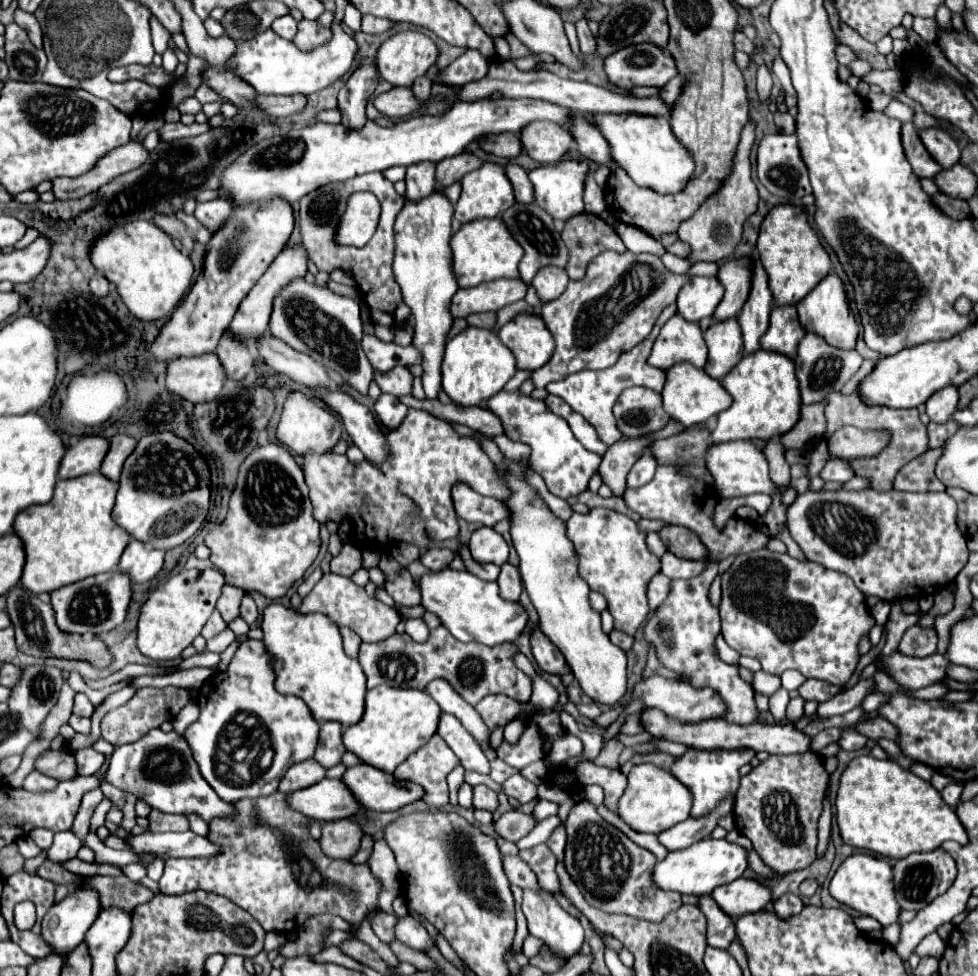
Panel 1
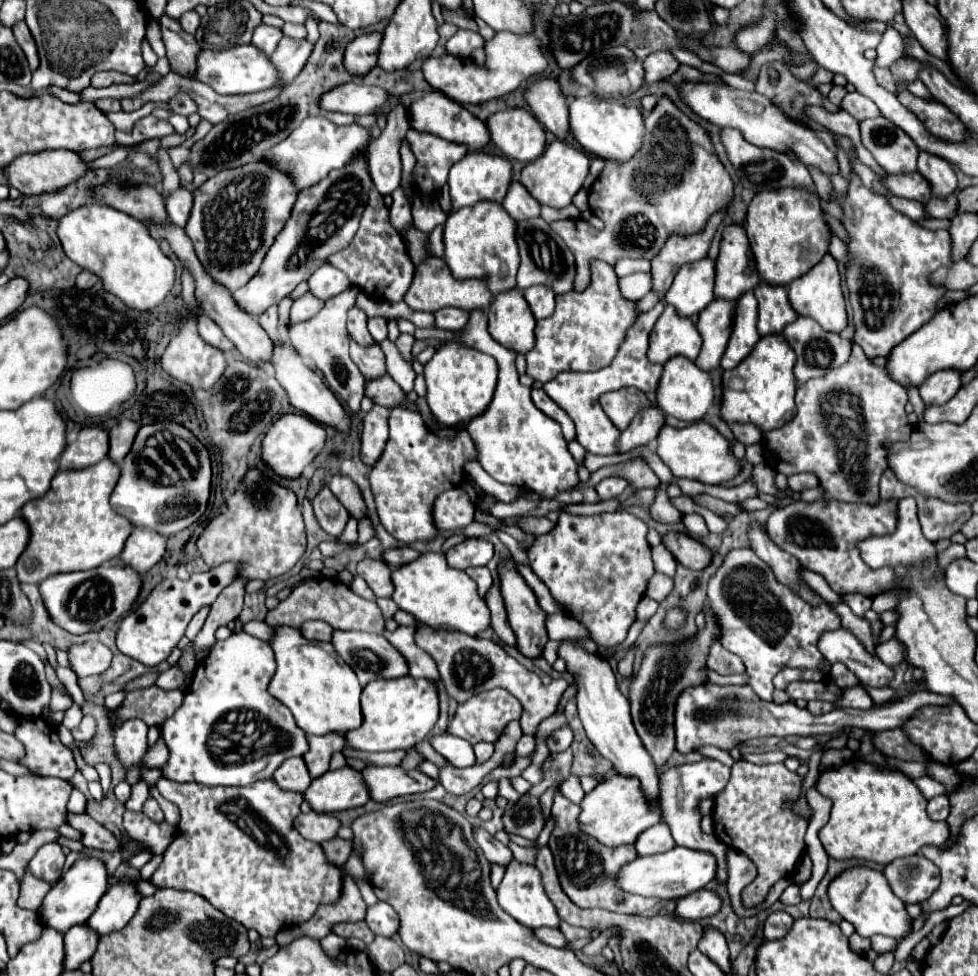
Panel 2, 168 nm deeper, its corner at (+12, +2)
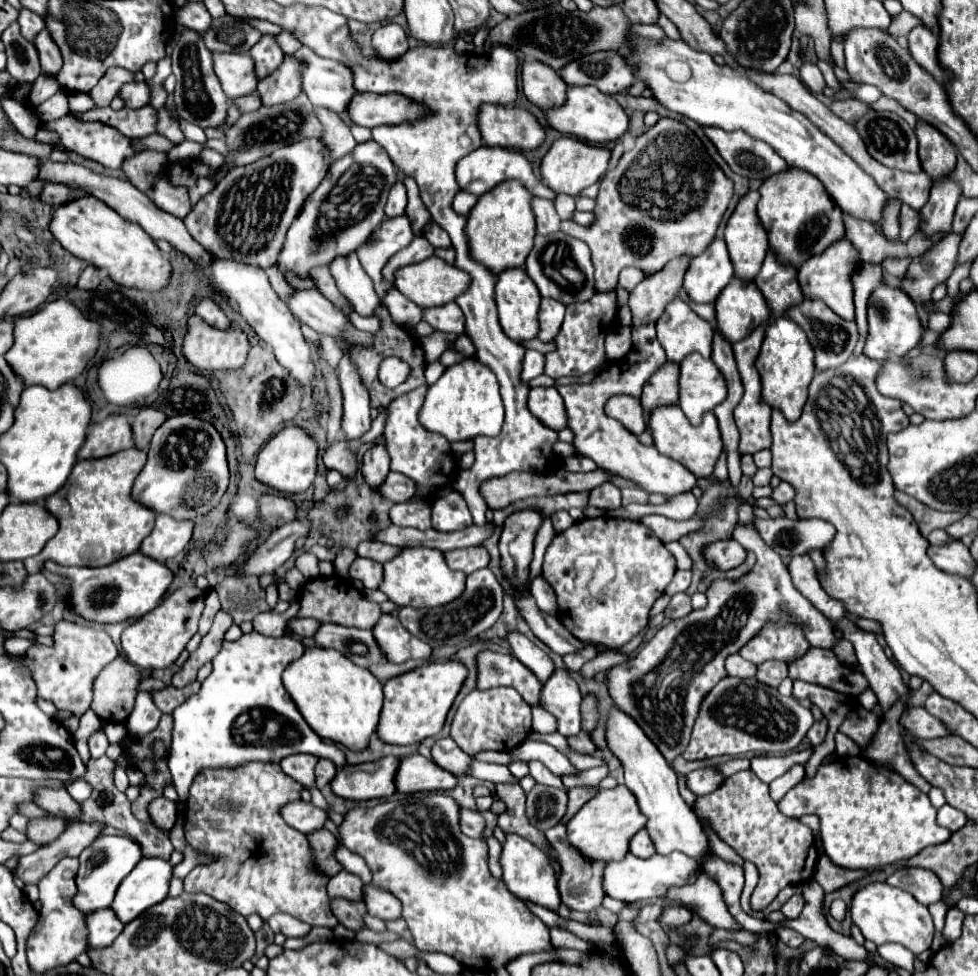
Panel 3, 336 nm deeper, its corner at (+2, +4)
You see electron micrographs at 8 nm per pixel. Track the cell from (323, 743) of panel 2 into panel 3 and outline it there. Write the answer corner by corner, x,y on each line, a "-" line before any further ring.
320,759
316,765
316,787
322,789
328,785
336,775
336,765
330,759

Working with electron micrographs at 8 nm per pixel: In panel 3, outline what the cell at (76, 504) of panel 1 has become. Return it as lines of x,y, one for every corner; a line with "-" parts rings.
132,447
102,459
76,461
70,473
72,481
68,481
70,489
62,487
58,493
46,499
46,509
56,515
56,519
60,521
60,529
46,543
40,555
24,561
26,571
36,573
46,559
52,559
60,565
102,567
138,551
144,537
152,533
156,521
156,513
152,509
132,499
134,479
146,465
146,459
146,451

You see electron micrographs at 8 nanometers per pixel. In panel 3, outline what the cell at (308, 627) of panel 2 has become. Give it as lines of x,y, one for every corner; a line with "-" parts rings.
290,619
288,621
288,629
292,631
292,633
298,633
300,637
312,637
314,635
314,629
318,629
318,621
314,621
314,619

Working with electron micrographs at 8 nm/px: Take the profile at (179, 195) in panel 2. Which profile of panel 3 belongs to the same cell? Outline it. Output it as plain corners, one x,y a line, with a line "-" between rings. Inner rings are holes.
156,181
152,185
152,189
148,191
148,197
154,201
156,207
160,207
162,211
184,219
192,205
186,197
186,189
174,189
172,185
166,185
166,181
-
152,193
152,195
150,195

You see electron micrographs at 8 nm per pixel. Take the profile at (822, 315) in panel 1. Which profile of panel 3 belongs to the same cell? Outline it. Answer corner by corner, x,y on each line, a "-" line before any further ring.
846,237
834,241
822,253
810,257
808,261
804,261
800,265
798,283
800,283
802,291
804,291
804,297
820,297
830,309
834,309
834,313
838,313
840,317
846,317
848,321
852,321
854,319
852,275
854,275
858,263
860,263
860,255
858,255
854,245

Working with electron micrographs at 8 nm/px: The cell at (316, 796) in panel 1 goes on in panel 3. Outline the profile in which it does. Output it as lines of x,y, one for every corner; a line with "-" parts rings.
394,755
382,757
374,763
360,763
360,765
346,765
338,771
332,779
332,791
338,797
350,801
368,801
390,797
396,793
394,777
398,771
400,759

